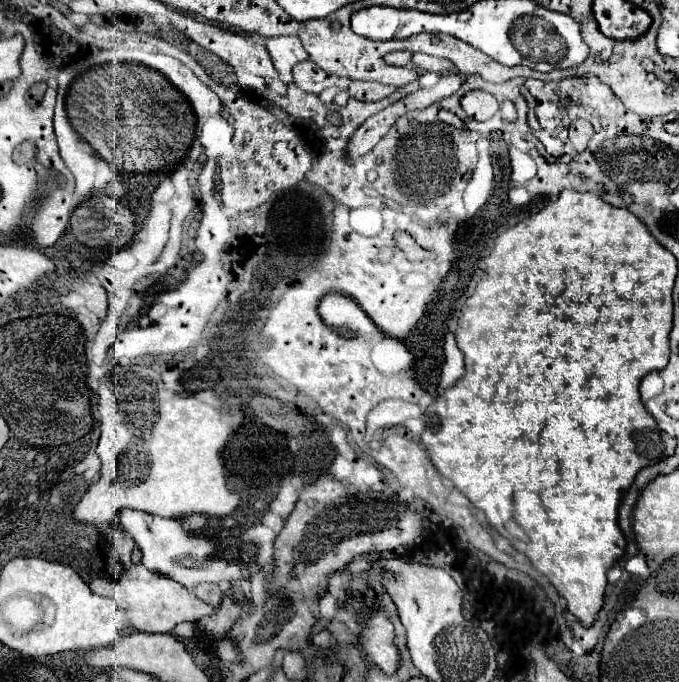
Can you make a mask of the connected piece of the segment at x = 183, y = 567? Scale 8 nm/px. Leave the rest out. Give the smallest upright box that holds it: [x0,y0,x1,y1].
[120,510,252,588]

